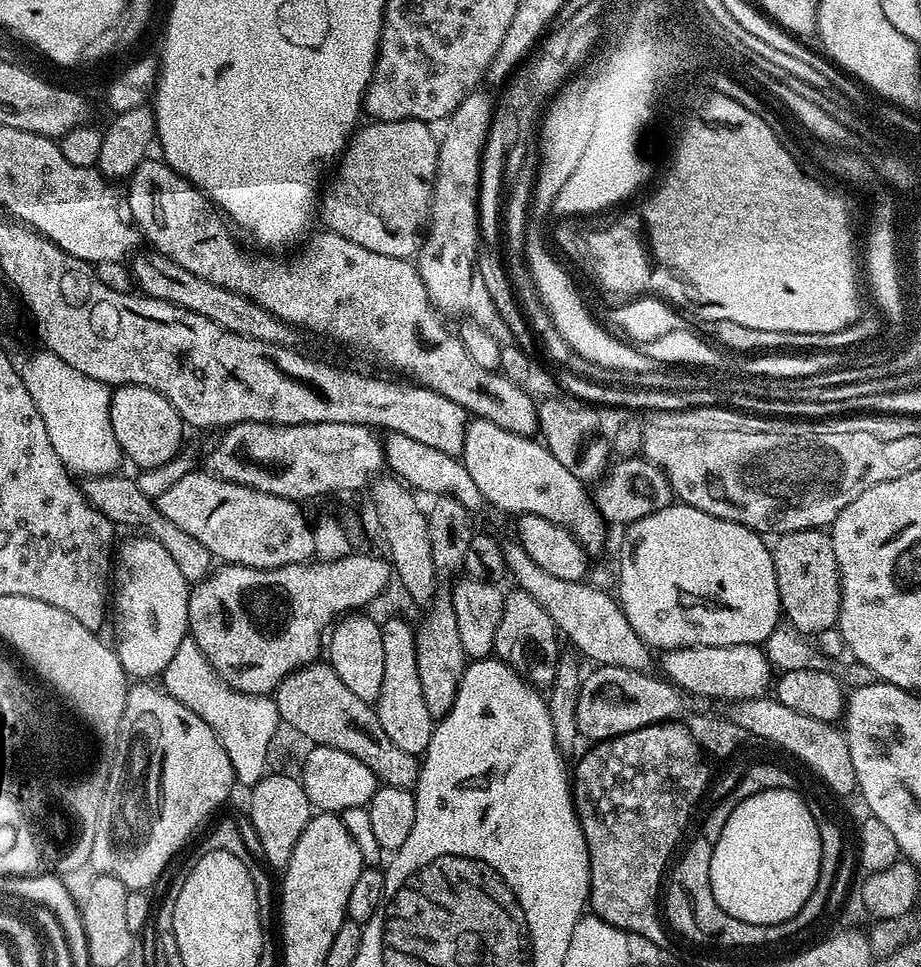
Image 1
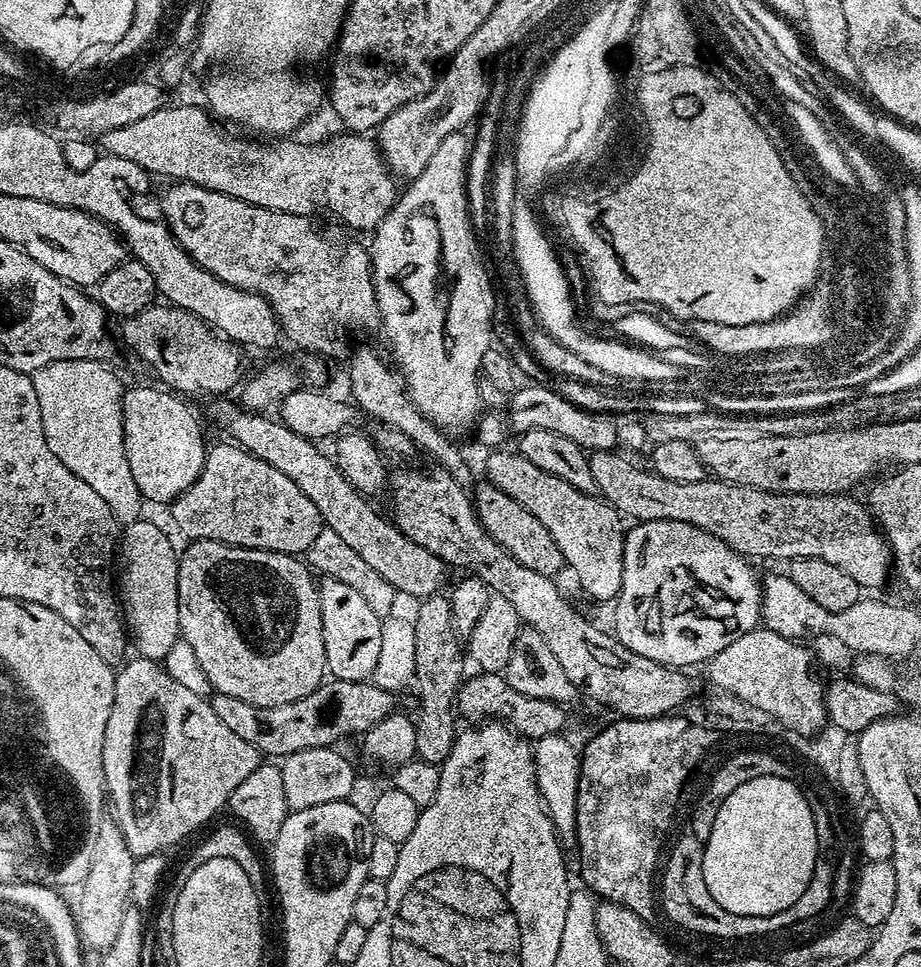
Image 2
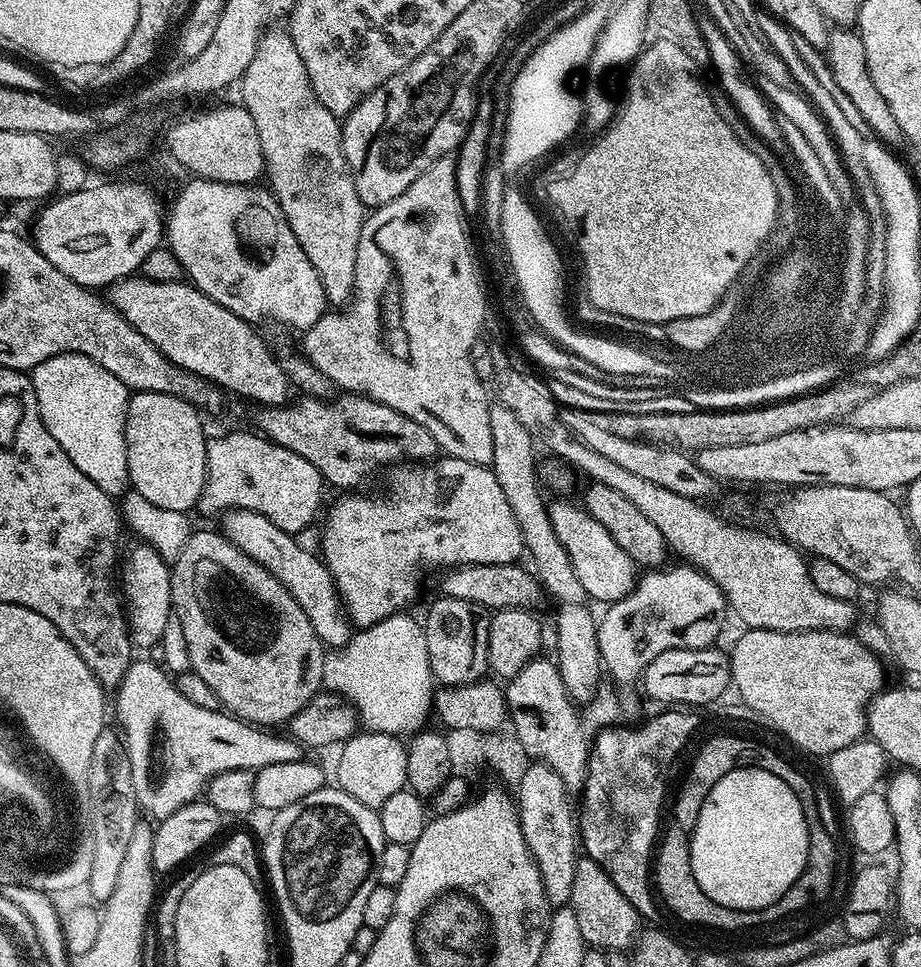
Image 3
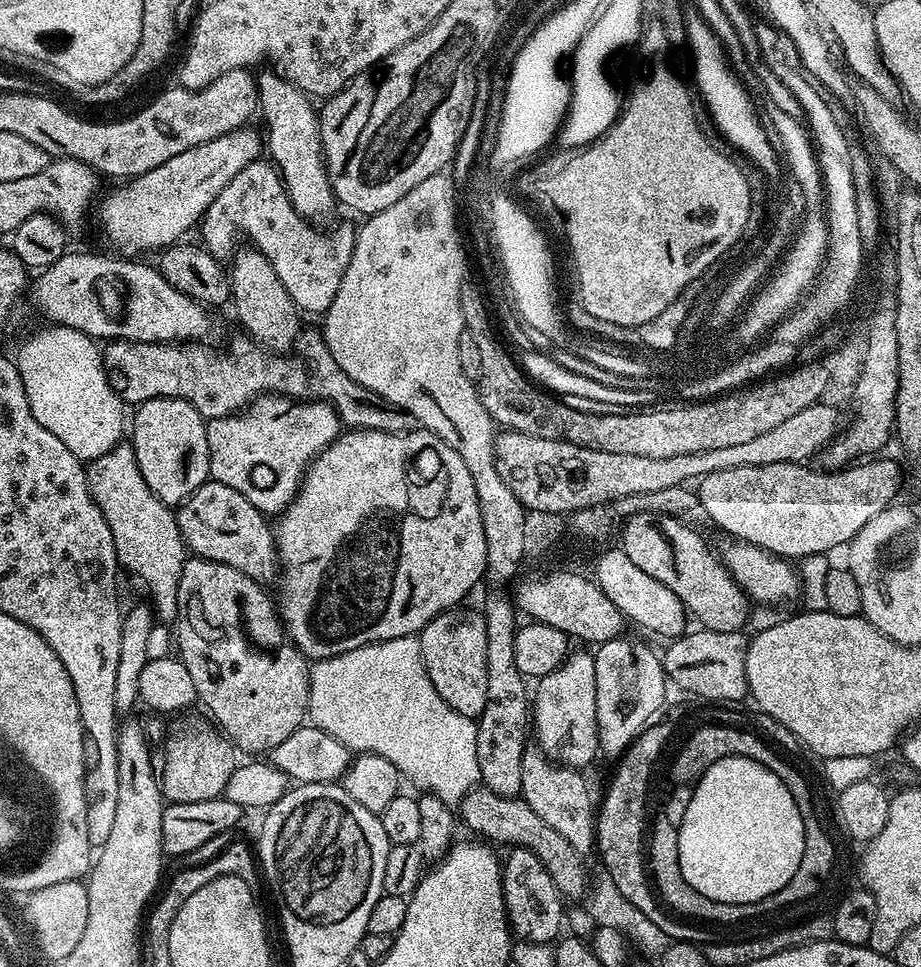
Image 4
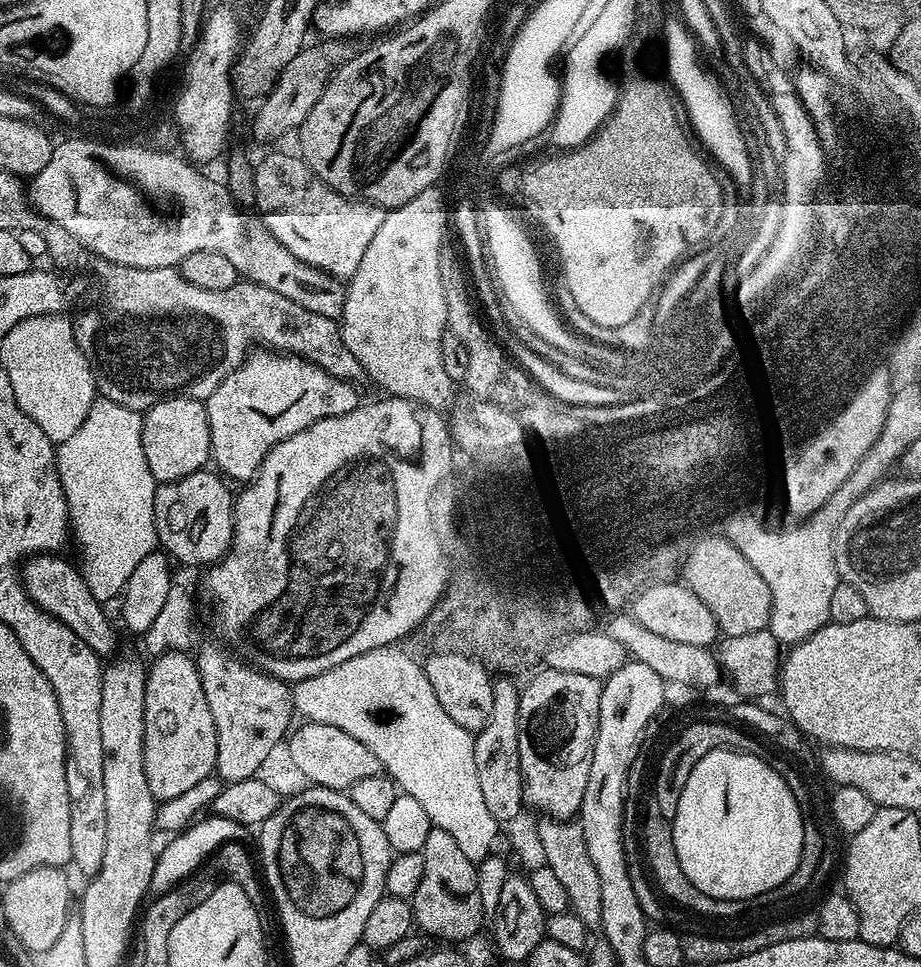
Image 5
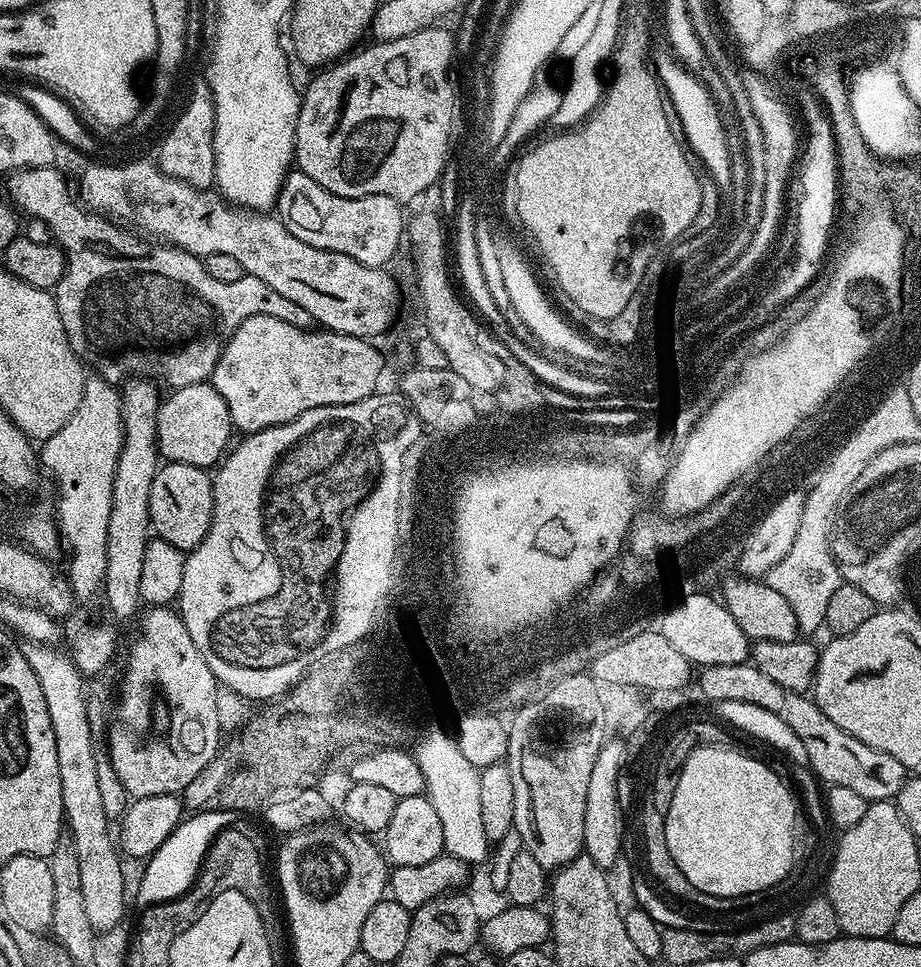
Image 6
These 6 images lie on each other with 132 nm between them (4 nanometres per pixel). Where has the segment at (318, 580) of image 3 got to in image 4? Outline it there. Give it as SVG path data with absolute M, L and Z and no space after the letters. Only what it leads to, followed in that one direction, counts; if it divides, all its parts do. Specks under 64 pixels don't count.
M210 478L184 499L183 504L175 509L175 514L185 549L192 556L234 566L234 570L242 570L242 574L252 580L268 582L272 575L277 575L278 553L273 525L269 517L250 502L250 498L242 498L238 490L230 490L230 486L222 486L222 482Z

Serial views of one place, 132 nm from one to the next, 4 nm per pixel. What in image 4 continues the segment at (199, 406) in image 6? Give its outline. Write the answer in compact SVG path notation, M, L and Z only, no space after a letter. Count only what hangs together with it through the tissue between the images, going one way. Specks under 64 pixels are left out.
M150 398L142 402L130 416L130 443L134 458L138 458L138 470L146 478L146 486L169 506L179 506L198 486L210 479L210 450L208 426L204 417L190 406L190 402L178 398Z

